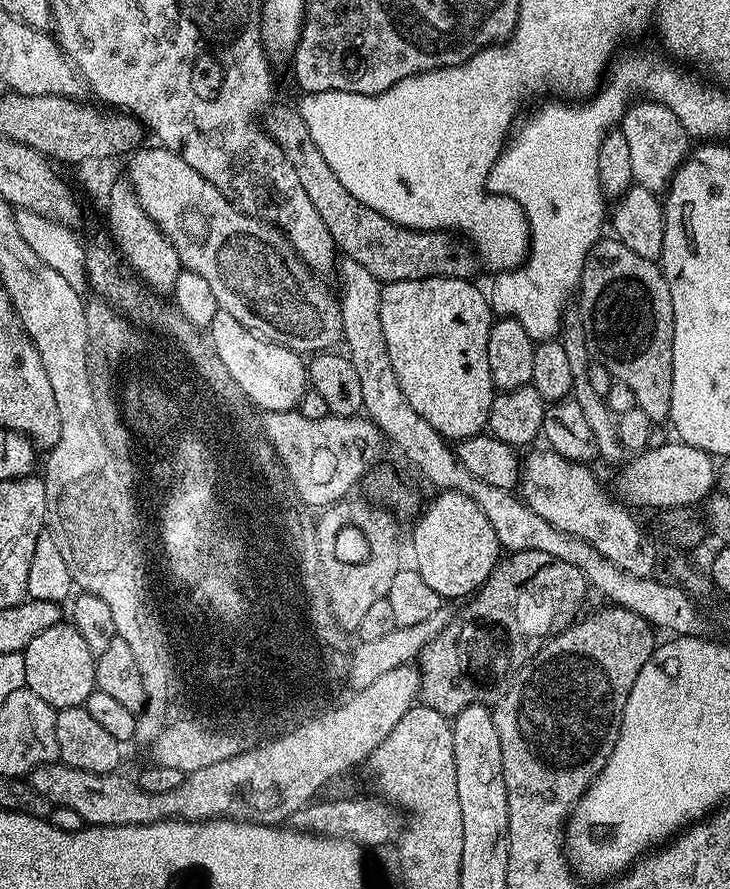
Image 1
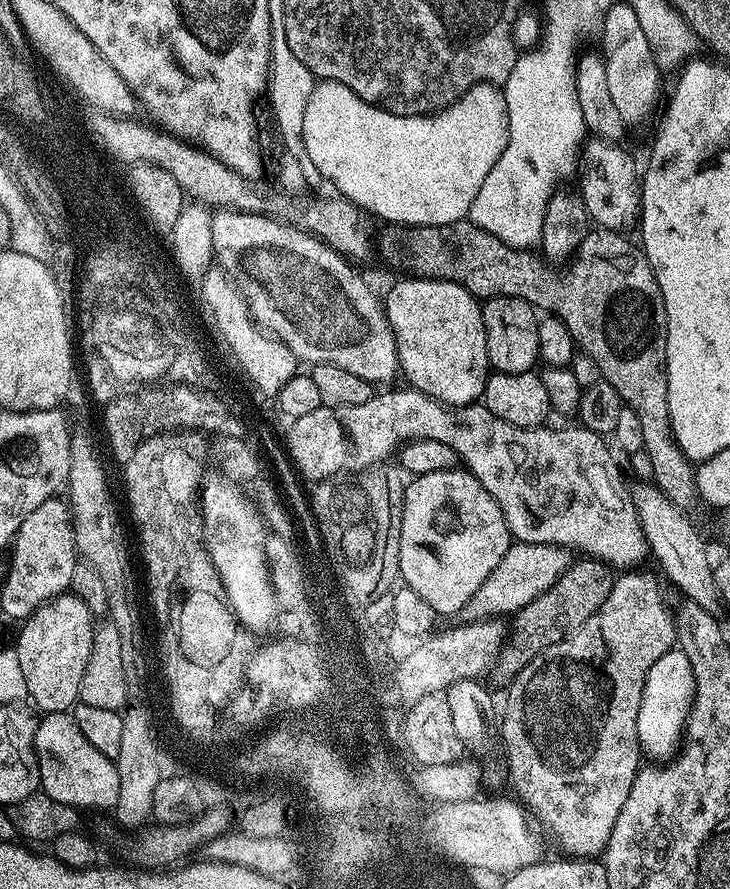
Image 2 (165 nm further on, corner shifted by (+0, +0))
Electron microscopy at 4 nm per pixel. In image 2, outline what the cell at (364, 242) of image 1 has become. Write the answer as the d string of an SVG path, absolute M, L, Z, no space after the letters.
M465 218L455 220L449 224L422 224L419 226L388 226L385 232L380 236L380 256L392 268L397 268L400 274L411 274L413 277L421 280L449 280L458 286L466 289L471 296L483 302L494 298L495 296L513 296L514 298L522 298L526 302L535 304L537 309L551 310L555 315L559 316L562 322L566 322L566 326L570 330L570 334L576 339L576 347L579 351L587 354L590 358L594 358L594 362L598 362L598 370L603 380L610 386L614 386L614 390L618 390L621 401L630 409L634 410L634 414L638 414L638 418L642 425L642 442L644 443L643 455L648 456L648 464L652 467L651 483L655 484L660 491L665 492L667 496L671 496L677 502L684 502L688 495L696 492L696 475L694 473L693 461L685 456L680 447L676 445L674 438L674 430L670 422L670 402L668 401L668 363L666 362L666 334L668 333L668 315L666 314L666 306L662 298L662 290L658 290L658 282L654 278L654 270L650 266L650 262L644 256L643 251L635 243L634 245L628 241L627 235L611 232L605 228L593 227L586 234L586 238L582 238L582 246L578 246L574 259L567 265L565 276L559 276L559 271L553 270L535 251L515 248L514 246L506 246L506 242L502 242L502 238L498 238L494 234L490 234L486 230L482 230L478 225L473 224L471 220Z

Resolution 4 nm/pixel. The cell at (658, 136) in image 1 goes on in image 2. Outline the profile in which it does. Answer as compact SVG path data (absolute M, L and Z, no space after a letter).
M627 2L616 3L609 12L604 13L599 36L604 43L602 55L606 66L606 83L618 114L622 114L625 125L628 126L646 123L652 115L653 117L657 115L662 104L662 96L660 100L662 69L656 64L656 54L650 42L646 42L646 34L642 34L642 22L638 22L638 14L634 14L634 10Z

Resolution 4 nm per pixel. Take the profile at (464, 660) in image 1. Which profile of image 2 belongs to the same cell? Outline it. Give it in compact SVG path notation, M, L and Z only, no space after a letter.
M580 558L577 564L575 561L560 575L553 588L546 590L538 598L534 598L534 602L530 602L525 608L515 613L511 621L513 622L512 633L509 636L507 633L506 639L501 643L494 665L495 671L500 671L501 685L511 684L512 679L539 652L554 646L554 642L566 638L578 626L582 626L582 622L586 622L586 618L590 618L590 614L594 614L594 610L598 610L598 606L606 602L612 589L613 579L613 569L601 560Z

